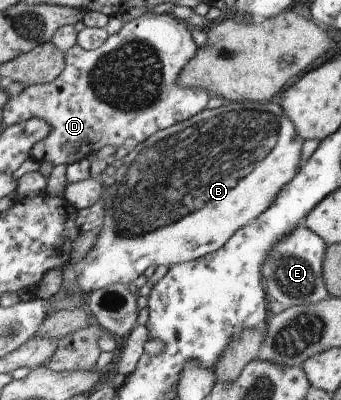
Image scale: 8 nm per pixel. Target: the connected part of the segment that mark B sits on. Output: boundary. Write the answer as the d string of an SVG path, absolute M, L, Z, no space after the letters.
M279 99L272 102L255 103L252 101L240 102L225 102L217 108L204 109L196 116L176 124L172 128L162 129L160 132L150 136L145 143L140 144L137 148L130 151L124 158L122 158L123 165L116 170L116 176L112 183L104 187L101 198L105 203L105 212L103 217L103 224L97 237L95 246L87 253L80 264L73 266L76 274L76 284L78 285L78 292L86 298L100 288L108 288L110 284L122 282L122 284L132 284L134 280L138 280L150 266L172 266L173 264L180 264L190 262L191 260L198 260L204 258L220 248L224 248L225 244L242 228L248 226L250 222L258 220L272 204L274 200L278 200L278 196L282 194L282 188L286 188L286 184L290 184L298 171L301 170L300 154L302 154L302 144L305 138L298 133L294 122L286 116L284 108Z

